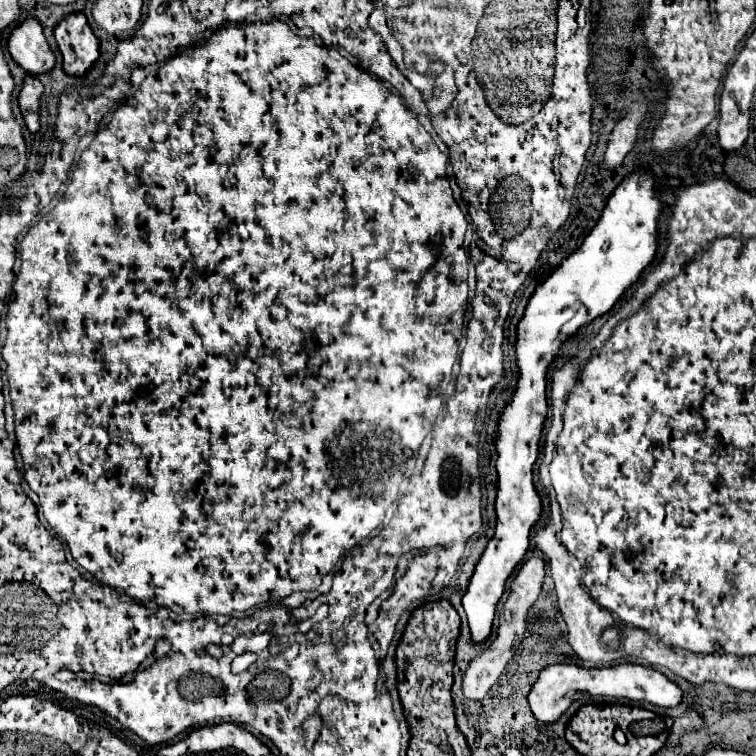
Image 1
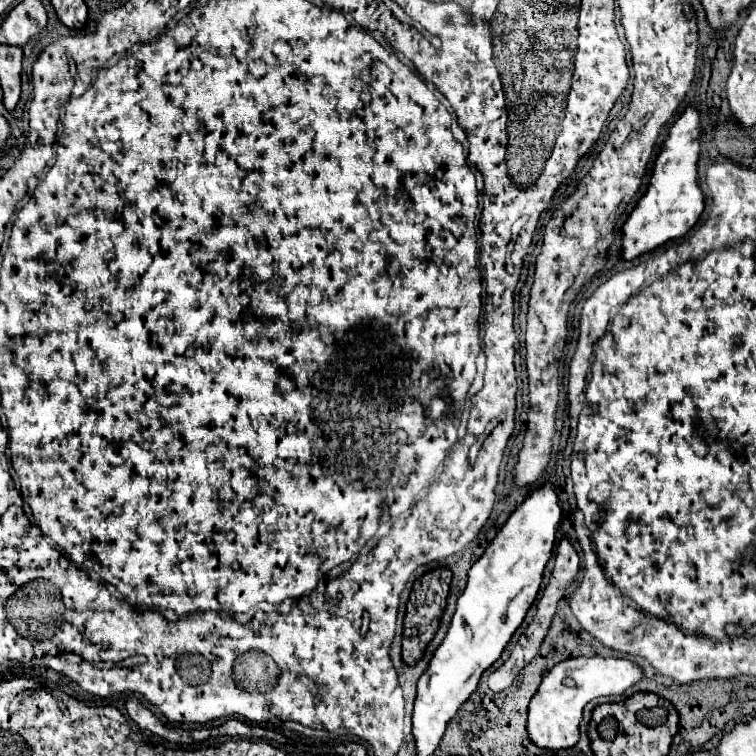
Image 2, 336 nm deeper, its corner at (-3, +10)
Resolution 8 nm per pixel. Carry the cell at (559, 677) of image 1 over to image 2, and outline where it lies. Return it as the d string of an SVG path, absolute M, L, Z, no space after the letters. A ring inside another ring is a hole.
M580 656L580 658L568 658L560 664L556 664L542 680L538 692L530 700L528 708L528 738L532 744L536 744L542 750L566 750L572 748L580 734L578 726L582 720L584 706L598 698L598 696L612 696L622 694L626 688L636 684L642 678L640 666L636 666L630 660L624 658L602 658L602 656ZM572 678L574 686L564 686L562 680Z

